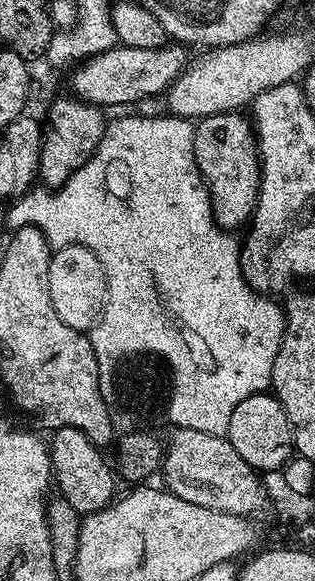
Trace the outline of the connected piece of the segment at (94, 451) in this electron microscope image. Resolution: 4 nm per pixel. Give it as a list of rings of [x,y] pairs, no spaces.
[[[62,426],[60,430],[54,431],[49,438],[49,449],[51,451],[51,464],[53,467],[53,482],[58,493],[66,502],[74,508],[81,516],[97,512],[101,508],[111,505],[116,497],[115,482],[117,474],[109,463],[103,459],[104,451],[85,436],[75,426]]]

